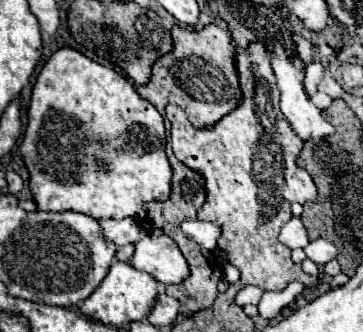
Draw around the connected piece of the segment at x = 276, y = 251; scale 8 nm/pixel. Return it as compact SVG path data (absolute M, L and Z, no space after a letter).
M251 41L245 51L235 53L243 99L239 101L239 109L227 113L227 117L213 127L195 129L179 105L167 105L165 113L173 125L171 145L175 157L203 177L207 199L199 209L197 219L211 221L221 227L217 247L227 255L231 265L239 269L239 287L257 285L263 291L283 291L287 283L301 281L307 289L317 289L321 285L319 277L303 273L303 269L291 261L291 249L283 247L277 239L281 227L291 219L291 203L299 201L303 205L307 201L315 201L317 187L309 173L295 165L295 157L301 153L303 141L279 111L279 89L269 55L267 47L259 41Z

